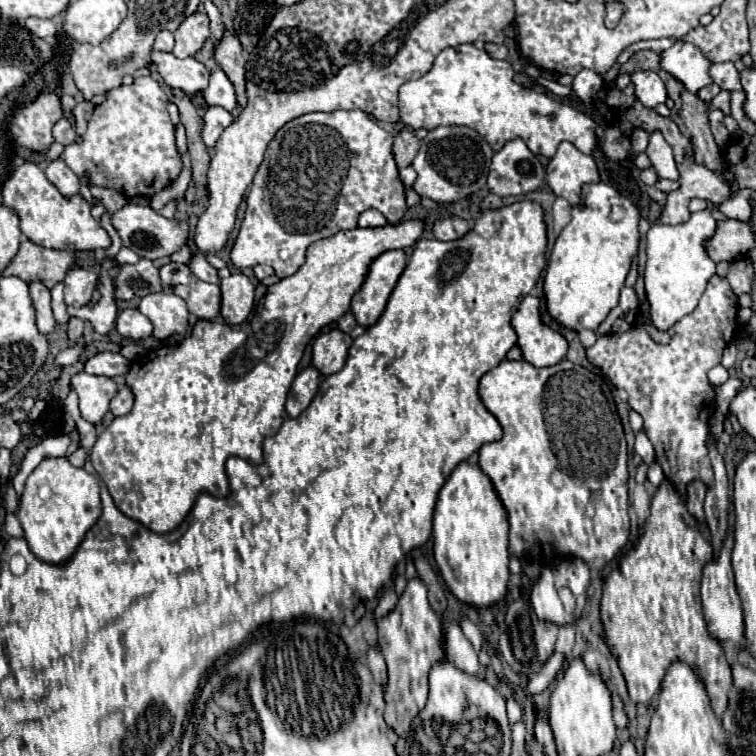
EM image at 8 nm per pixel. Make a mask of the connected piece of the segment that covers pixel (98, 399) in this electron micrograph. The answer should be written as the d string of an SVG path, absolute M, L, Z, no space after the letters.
M78 372L70 380L70 386L80 396L82 418L92 424L98 424L108 412L110 400L116 396L116 382L108 376L94 376L94 374Z

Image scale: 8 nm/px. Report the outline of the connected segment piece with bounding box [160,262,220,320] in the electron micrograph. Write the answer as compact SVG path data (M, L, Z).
M168 262L160 268L164 292L186 300L190 314L204 320L214 320L220 312L220 286L198 280L186 264Z

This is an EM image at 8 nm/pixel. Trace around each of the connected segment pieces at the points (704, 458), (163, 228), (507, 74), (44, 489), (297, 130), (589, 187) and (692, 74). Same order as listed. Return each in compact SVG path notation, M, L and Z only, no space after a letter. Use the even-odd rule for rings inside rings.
M714 276L696 310L668 330L672 336L670 344L656 344L642 326L634 326L624 334L600 336L596 344L586 350L588 360L598 366L616 388L626 390L630 408L644 414L644 432L654 446L656 462L682 500L686 500L686 486L692 480L698 478L708 488L714 484L714 474L708 464L708 446L718 440L710 434L708 424L714 414L714 388L706 372L720 362L724 348L732 340L736 312L738 296L726 278ZM692 462L702 464L702 468L690 468Z
M126 204L124 208L116 210L110 216L112 226L116 228L118 236L122 238L122 244L130 250L134 250L138 256L156 260L162 256L170 256L172 252L180 250L188 242L188 224L186 222L176 222L176 220L166 220L158 216L150 206L138 206L138 204Z
M474 44L458 48L446 48L438 54L432 70L418 78L402 84L400 88L400 120L414 130L436 126L466 126L476 130L494 152L506 142L520 138L530 152L552 158L558 144L568 140L580 152L592 154L598 146L596 122L580 110L556 102L546 94L538 94L530 88L522 88L514 80L514 70L506 60L494 60L486 50Z
M60 456L44 458L28 476L16 516L24 528L24 538L34 556L50 564L60 564L62 560L70 558L74 548L78 548L82 532L86 532L86 528L98 520L100 510L98 478L88 474L84 468L72 466L66 456Z
M362 110L312 112L282 126L268 144L264 162L252 180L246 198L248 208L230 252L232 264L238 268L268 264L278 278L288 278L304 264L306 248L312 242L328 238L338 230L356 228L358 216L368 208L380 210L390 224L398 224L406 214L406 200L404 184L400 182L392 156L392 142L394 136L382 130Z
M598 182L598 184L584 184L580 192L580 204L572 208L572 220L562 228L548 262L548 270L544 276L544 296L546 296L546 310L548 314L568 330L596 330L608 312L618 306L620 288L624 286L626 274L630 270L632 256L638 254L638 208L618 194L612 186Z
M680 42L670 50L664 50L662 68L676 76L692 94L712 84L712 78L708 74L710 62L702 56L702 52L698 52L698 48L694 48L694 44L688 42Z

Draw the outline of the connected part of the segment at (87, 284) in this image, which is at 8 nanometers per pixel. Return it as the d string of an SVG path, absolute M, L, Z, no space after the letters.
M72 268L64 278L64 302L67 306L80 308L92 300L98 286L98 272L92 268Z

